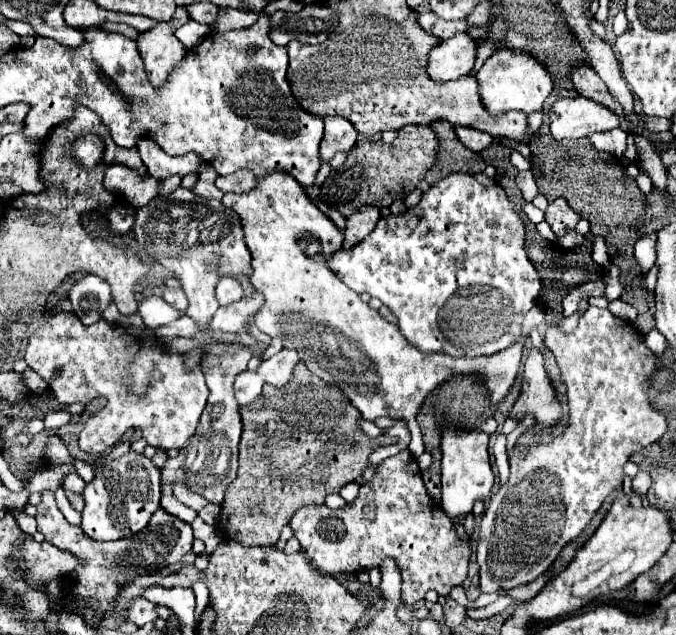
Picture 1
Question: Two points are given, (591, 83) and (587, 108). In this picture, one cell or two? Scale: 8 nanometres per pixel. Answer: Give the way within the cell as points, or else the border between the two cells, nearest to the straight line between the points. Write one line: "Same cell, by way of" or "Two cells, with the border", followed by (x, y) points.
Two cells, with the border (579, 96), (587, 97), (588, 99), (598, 100), (600, 103), (606, 105), (606, 107), (612, 108), (612, 111), (615, 111), (616, 114), (623, 120)

